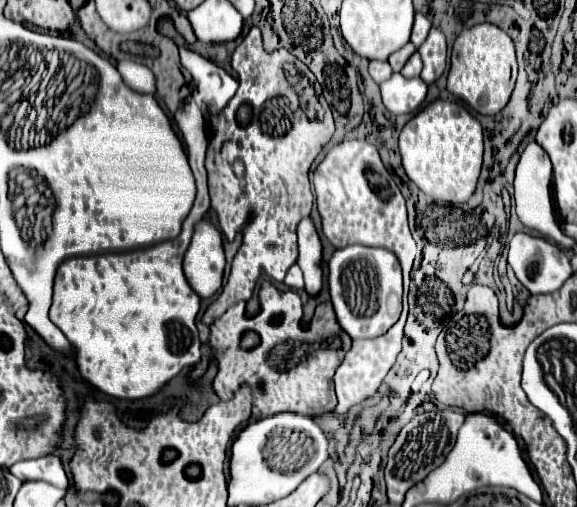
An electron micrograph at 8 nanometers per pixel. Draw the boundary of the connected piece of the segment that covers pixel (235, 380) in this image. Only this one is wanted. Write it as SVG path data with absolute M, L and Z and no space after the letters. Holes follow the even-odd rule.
M262 282L260 312L256 316L246 316L244 302L230 306L228 312L210 326L212 334L208 344L218 362L218 374L214 378L216 394L222 400L230 400L240 386L250 386L254 396L254 420L278 412L320 416L334 410L336 396L332 392L332 376L352 340L340 328L330 302L316 308L314 326L302 326L302 314L300 296L292 290L278 292L270 282ZM274 318L280 318L280 324L272 324ZM246 332L256 332L260 344L250 350L240 350L240 340Z

